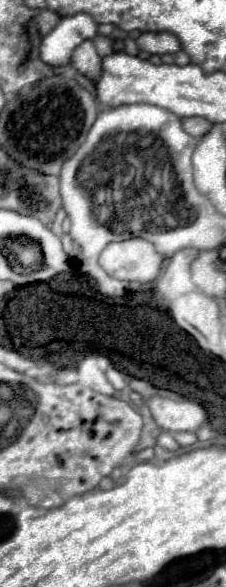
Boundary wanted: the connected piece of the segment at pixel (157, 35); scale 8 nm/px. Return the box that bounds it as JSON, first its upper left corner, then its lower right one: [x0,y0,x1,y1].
[137,32,181,54]

